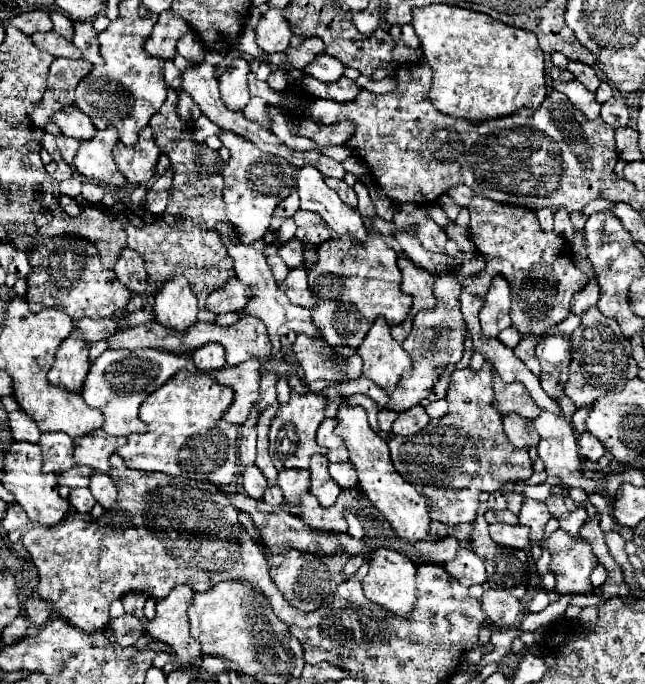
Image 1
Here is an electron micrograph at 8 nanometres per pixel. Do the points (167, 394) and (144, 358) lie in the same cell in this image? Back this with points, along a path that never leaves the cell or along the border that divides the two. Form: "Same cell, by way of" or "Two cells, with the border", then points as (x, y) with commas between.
Two cells, with the border (141, 405), (152, 393), (155, 393), (162, 385), (165, 385), (172, 377), (175, 377), (184, 369)

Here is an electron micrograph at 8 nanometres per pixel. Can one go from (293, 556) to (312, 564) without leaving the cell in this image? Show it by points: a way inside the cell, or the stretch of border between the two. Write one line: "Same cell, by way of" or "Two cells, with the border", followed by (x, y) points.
Same cell, by way of (295, 562), (305, 562)

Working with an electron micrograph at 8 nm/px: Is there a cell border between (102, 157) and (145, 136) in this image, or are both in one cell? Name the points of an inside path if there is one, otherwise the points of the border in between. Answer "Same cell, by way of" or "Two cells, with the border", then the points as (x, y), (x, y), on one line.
Two cells, with the border (119, 142), (115, 146), (113, 156), (122, 175), (126, 177), (127, 184)

